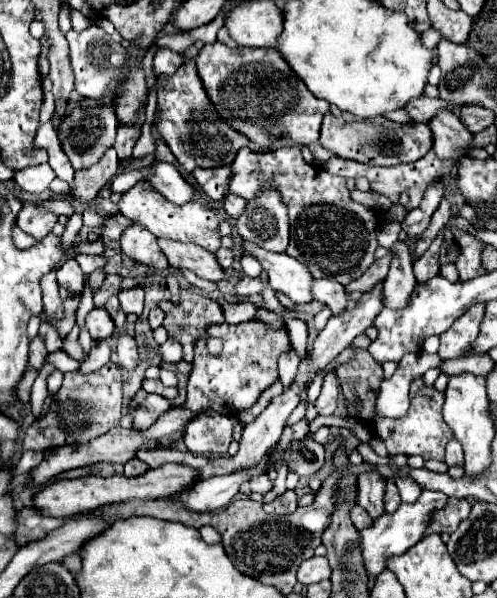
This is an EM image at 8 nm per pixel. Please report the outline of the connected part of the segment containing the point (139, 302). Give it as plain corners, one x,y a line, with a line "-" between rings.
133,287
133,289
127,289
127,291
121,291
117,297
119,297
119,303
121,303
121,309
129,315
129,313
135,313
135,315
141,315
143,313
143,289
141,287

